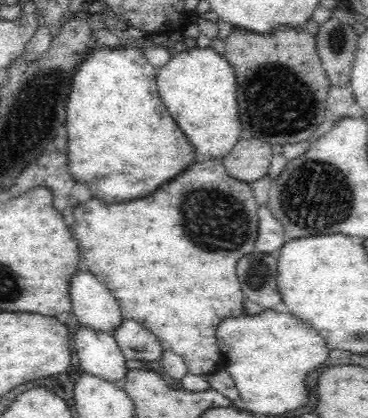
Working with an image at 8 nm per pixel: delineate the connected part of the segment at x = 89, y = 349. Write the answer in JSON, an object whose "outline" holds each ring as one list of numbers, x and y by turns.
{"outline":[[80,326,75,330,76,354,80,367,87,374,94,374,109,382,122,384,127,374,125,358,113,333,91,330]]}

